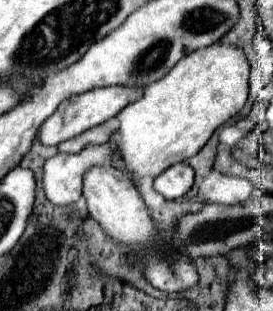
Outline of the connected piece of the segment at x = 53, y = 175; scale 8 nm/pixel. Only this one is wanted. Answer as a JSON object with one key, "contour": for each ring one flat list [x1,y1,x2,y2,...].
{"contour":[[108,144,86,146,80,154,56,154,46,160,42,190,54,206,74,204,82,196,82,176,92,166,106,166,112,160]]}

